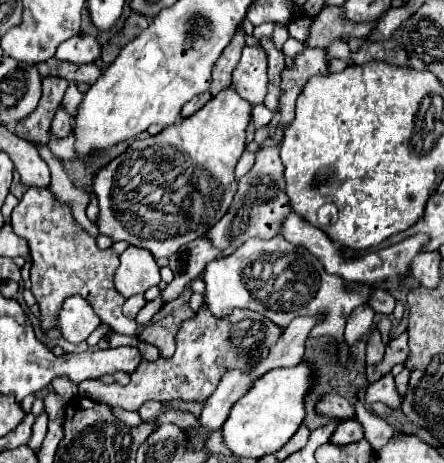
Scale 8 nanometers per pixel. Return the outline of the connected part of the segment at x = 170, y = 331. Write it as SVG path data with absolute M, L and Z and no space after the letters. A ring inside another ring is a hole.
M188 304L176 308L174 312L170 312L166 318L162 318L160 322L154 322L150 326L146 326L140 334L140 340L154 344L160 354L164 358L170 358L174 354L174 346L176 346L176 332L180 330L180 324L188 318L192 318L194 312L190 310Z

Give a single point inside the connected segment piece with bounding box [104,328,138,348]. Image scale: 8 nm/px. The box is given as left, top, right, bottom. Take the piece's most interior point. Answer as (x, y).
(114, 339)

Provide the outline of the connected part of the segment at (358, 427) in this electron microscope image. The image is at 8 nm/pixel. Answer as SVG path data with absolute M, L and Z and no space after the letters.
M344 420L336 428L336 432L332 434L330 442L334 442L334 444L350 444L350 442L356 442L356 440L362 440L362 438L364 438L362 424L358 420Z

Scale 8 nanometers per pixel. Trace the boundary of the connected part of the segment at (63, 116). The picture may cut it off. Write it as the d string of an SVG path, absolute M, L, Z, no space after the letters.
M62 104L56 110L56 116L52 120L50 132L56 134L56 136L68 136L72 132L72 116L68 114L68 110Z

